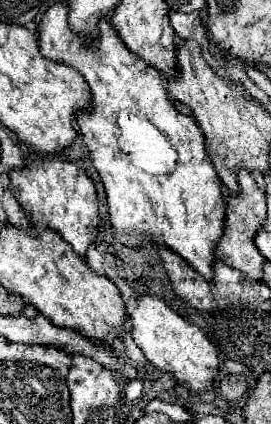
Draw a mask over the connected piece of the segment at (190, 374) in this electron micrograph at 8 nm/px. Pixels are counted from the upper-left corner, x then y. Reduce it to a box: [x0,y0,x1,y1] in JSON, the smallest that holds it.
[128,293,220,393]

